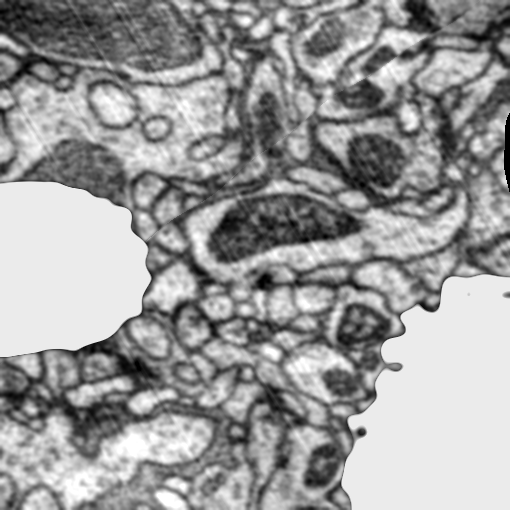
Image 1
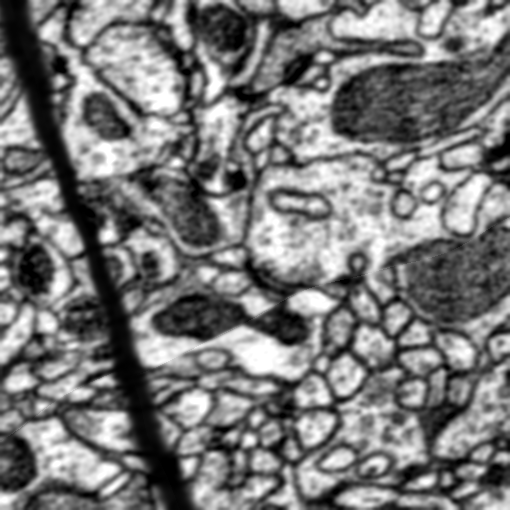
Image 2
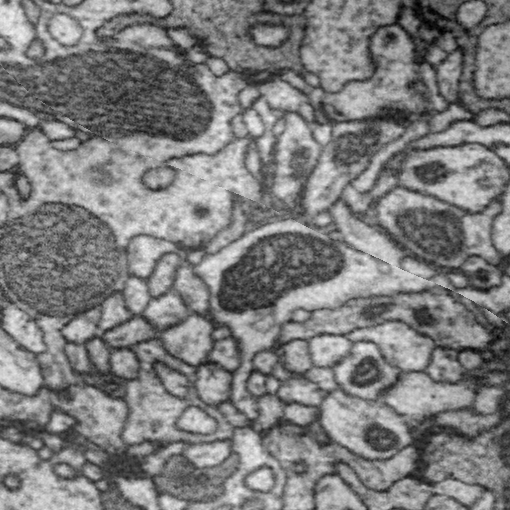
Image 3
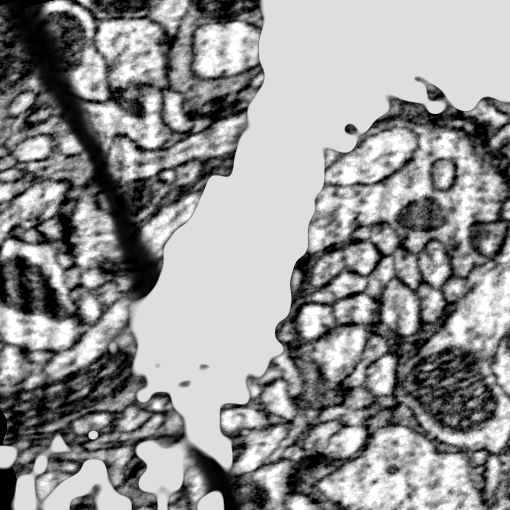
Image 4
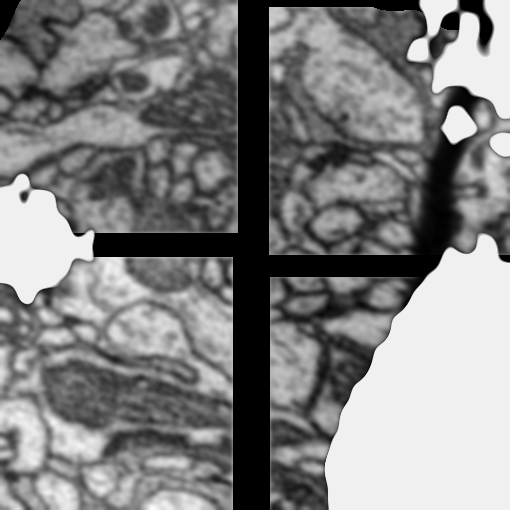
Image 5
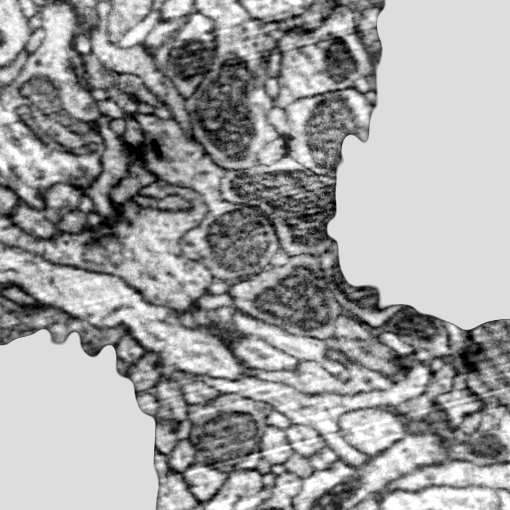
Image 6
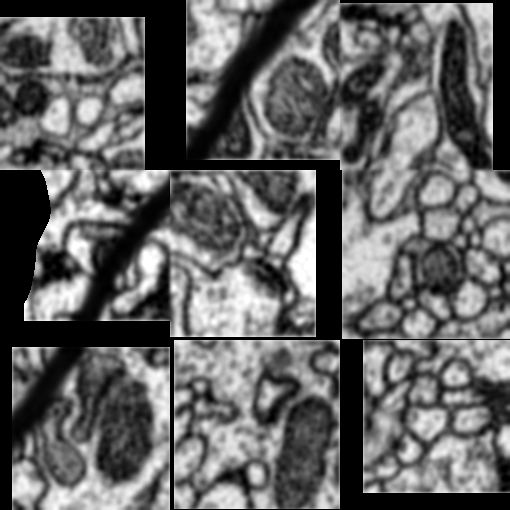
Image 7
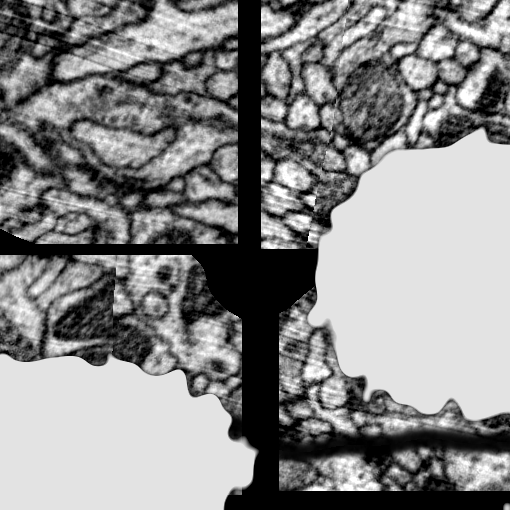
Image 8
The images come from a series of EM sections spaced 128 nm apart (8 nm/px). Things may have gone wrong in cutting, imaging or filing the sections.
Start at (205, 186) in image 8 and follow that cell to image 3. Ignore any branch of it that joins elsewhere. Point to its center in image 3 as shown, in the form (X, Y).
(16, 324)

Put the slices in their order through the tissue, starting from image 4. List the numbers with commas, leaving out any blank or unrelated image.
4, 5, 1, 3, 2, 7, 6, 8

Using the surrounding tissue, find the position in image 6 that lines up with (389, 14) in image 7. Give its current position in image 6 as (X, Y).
(479, 388)

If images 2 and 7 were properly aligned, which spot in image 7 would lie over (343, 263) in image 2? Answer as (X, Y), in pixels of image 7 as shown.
(279, 353)

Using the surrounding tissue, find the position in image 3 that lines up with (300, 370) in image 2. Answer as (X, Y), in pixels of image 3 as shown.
(229, 342)

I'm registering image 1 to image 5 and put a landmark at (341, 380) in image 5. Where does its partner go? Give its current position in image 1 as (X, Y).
(256, 147)

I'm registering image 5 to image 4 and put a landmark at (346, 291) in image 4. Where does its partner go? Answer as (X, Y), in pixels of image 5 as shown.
(297, 286)

